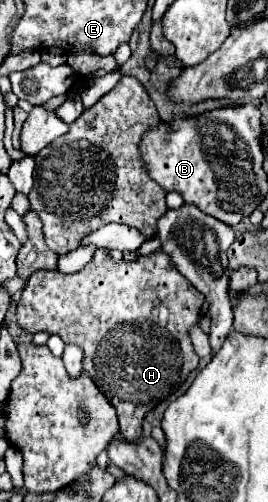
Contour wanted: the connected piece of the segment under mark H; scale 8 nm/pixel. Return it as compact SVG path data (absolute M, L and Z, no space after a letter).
M99 248L95 254L93 254L93 260L77 274L61 274L59 270L39 270L35 272L29 280L27 280L27 286L23 288L23 294L21 294L21 300L17 302L17 324L27 332L27 334L35 334L35 332L49 332L49 334L57 334L63 338L65 344L79 344L85 352L85 358L83 358L83 368L87 372L87 376L91 376L91 380L95 380L97 388L107 396L107 400L115 406L117 410L117 416L119 416L119 434L129 440L129 442L135 442L141 438L141 422L145 418L145 414L149 410L153 410L161 400L165 400L169 394L173 394L189 376L189 372L193 372L199 364L199 356L195 354L193 350L193 344L191 344L191 336L189 336L189 330L191 326L197 324L199 320L199 312L201 312L201 306L203 306L205 298L203 294L171 264L171 258L165 254L165 252L155 252L155 254L149 254L149 256L139 256L137 260L133 262L125 262L125 260L113 260L109 256L107 250Z

